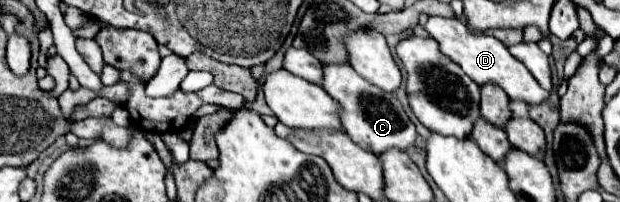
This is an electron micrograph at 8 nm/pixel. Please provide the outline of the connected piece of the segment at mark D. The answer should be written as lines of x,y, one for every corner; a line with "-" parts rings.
431,16
423,28
429,32
429,36
433,40
437,40
441,52
445,56
449,56
453,62
457,62
463,68
463,72
469,78
473,78
479,86
483,86
487,82
495,82
507,92
509,98
521,98
527,104
539,104
549,96
549,92
539,86
539,82
525,70
525,66
521,66
521,62
517,62
517,58
513,58
509,54
507,46
503,42
499,42
497,38
483,34
483,32
475,34
469,30
469,26
465,22
461,22
457,18

